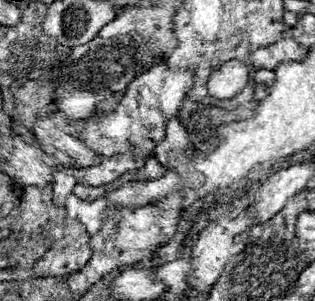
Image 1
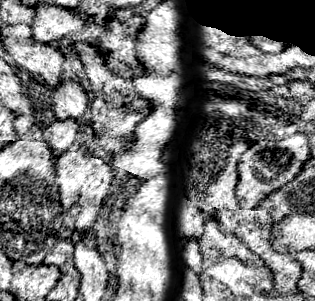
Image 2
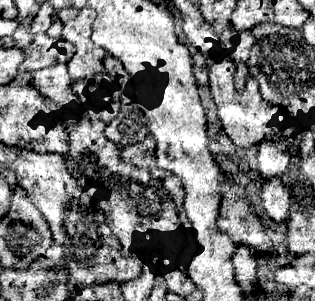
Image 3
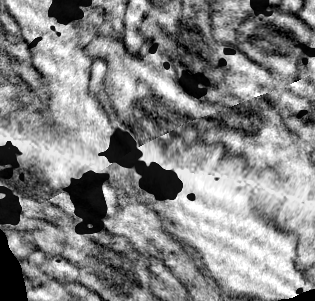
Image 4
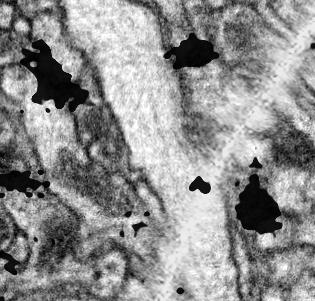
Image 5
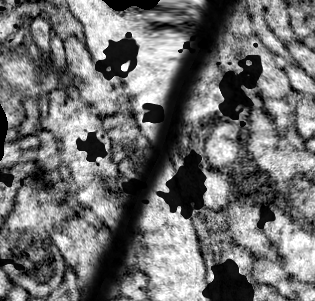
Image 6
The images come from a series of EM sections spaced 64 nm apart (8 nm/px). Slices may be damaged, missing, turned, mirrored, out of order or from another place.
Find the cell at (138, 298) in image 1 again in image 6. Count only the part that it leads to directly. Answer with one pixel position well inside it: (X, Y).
(213, 187)

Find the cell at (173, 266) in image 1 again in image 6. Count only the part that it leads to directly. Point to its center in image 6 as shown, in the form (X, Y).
(223, 150)

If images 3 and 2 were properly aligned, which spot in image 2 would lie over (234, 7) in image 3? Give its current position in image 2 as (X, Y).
(48, 294)

